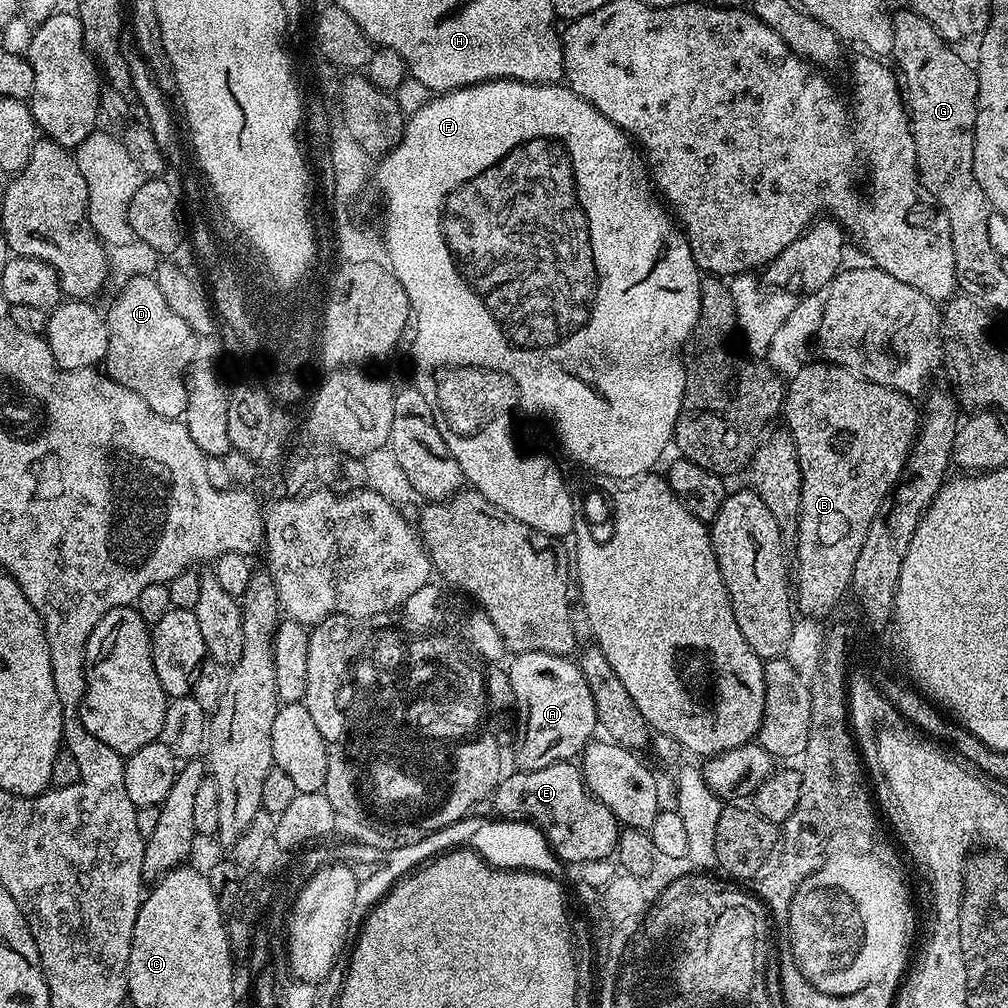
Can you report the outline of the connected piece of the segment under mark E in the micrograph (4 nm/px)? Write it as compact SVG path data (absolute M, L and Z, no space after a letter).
M575 763L551 764L542 770L521 772L512 770L504 781L495 785L490 804L496 807L495 815L510 820L531 822L543 832L548 844L561 861L573 864L591 864L593 860L606 860L615 853L621 825L616 816L601 800L594 796L584 781L583 771Z

